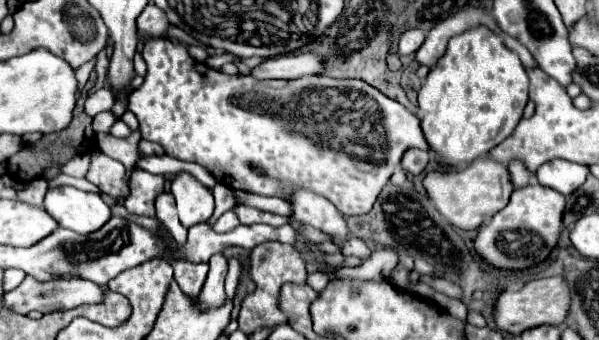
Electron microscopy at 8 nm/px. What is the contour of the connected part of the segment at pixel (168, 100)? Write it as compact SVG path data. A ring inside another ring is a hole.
M154 39L154 41L148 41L144 45L144 61L146 61L146 77L144 77L144 83L130 93L128 101L128 109L138 117L140 121L140 131L142 131L142 137L148 139L148 141L154 141L158 145L164 147L166 155L170 157L176 157L180 161L194 161L202 167L206 167L218 181L222 181L222 185L230 187L230 189L242 189L242 191L252 191L252 193L260 193L260 195L276 195L276 197L282 197L282 191L278 191L278 183L296 183L296 187L308 187L312 191L318 191L322 197L330 199L336 209L342 213L342 215L364 215L372 209L378 193L382 191L382 187L388 183L388 179L392 177L396 165L400 163L402 155L412 149L412 147L420 147L428 153L430 151L430 145L426 143L424 139L424 133L420 129L420 119L410 113L404 105L388 99L386 95L382 95L380 91L376 91L372 85L360 81L360 79L332 79L332 77L322 77L322 75L306 75L306 77L298 77L298 79L272 79L272 81L258 81L258 79L252 79L252 77L234 77L234 75L224 75L216 69L210 69L206 67L204 63L192 59L188 55L188 49L182 45L182 43L176 43L172 39ZM254 165L262 165L264 171L258 173L254 169Z

